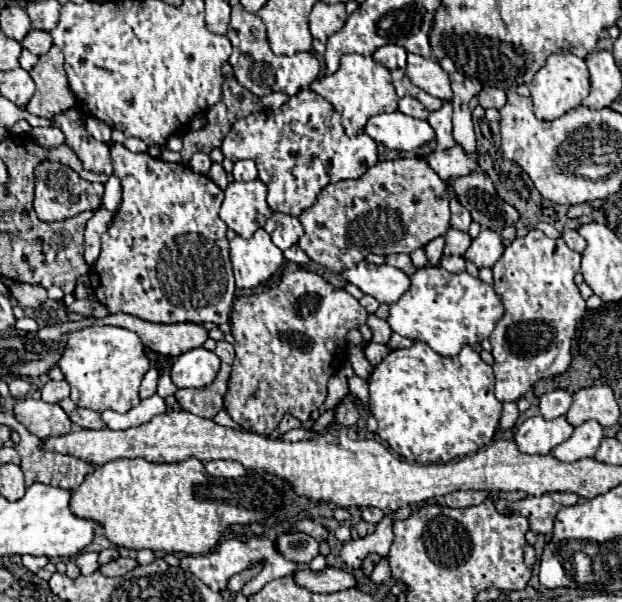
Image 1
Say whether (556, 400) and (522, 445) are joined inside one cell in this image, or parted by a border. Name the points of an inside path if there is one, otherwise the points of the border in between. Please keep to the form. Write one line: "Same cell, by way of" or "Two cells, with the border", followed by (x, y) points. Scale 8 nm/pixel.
Two cells, with the border (540, 414), (543, 416), (543, 419), (546, 420), (555, 419), (555, 417), (565, 416)

